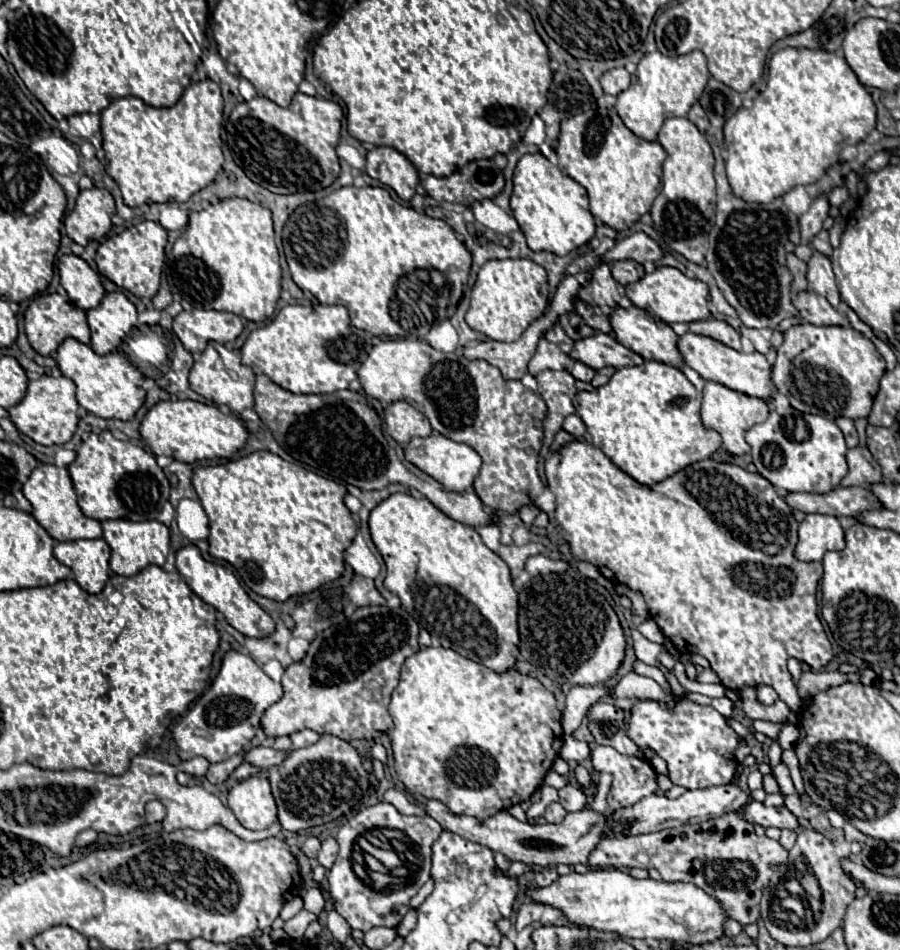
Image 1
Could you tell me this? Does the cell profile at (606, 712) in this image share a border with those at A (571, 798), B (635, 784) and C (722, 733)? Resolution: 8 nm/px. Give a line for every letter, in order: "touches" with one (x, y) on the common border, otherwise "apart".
A: apart
B: touches (619, 751)
C: touches (628, 735)

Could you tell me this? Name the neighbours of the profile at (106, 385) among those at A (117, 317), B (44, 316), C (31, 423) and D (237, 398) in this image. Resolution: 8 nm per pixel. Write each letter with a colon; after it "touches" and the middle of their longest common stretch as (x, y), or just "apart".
A: touches (101, 354)
B: touches (70, 337)
C: touches (75, 389)
D: apart

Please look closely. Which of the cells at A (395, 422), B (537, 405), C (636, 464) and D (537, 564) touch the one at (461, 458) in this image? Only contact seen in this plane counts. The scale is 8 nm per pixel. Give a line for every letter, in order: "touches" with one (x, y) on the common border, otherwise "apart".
A: touches (418, 436)
B: touches (467, 445)
C: apart
D: apart

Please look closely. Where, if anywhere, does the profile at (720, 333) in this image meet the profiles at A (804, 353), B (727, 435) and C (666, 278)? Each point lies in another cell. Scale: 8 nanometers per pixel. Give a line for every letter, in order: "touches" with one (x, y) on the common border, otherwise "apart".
A: apart
B: apart
C: touches (699, 319)

